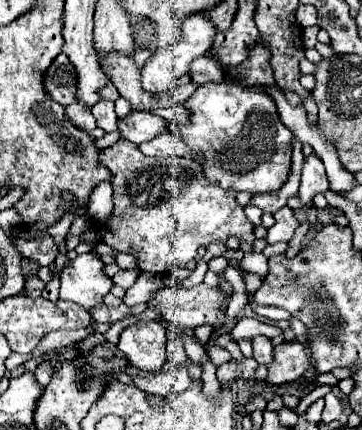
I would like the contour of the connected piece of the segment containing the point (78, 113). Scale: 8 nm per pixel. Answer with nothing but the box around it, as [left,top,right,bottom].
[66,103,96,131]

